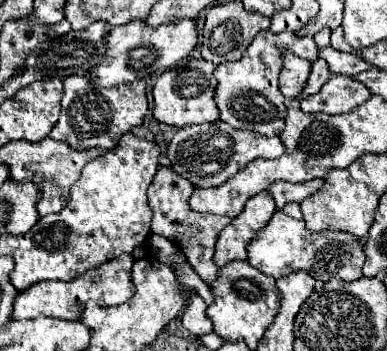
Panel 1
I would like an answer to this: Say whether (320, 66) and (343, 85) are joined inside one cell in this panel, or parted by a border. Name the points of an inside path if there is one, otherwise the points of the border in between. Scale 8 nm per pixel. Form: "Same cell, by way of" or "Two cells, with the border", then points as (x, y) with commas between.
Two cells, with the border (297, 102), (319, 92), (322, 86), (331, 78), (331, 74)

